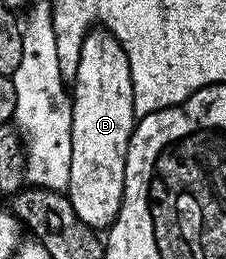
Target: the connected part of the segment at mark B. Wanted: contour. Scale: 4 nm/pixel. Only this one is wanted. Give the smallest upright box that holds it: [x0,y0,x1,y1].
[67,28,135,232]

